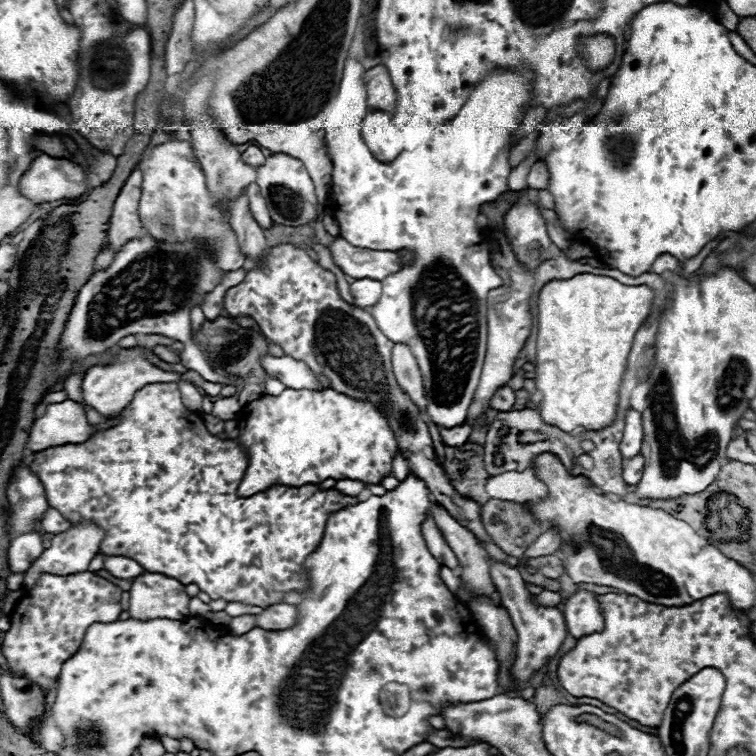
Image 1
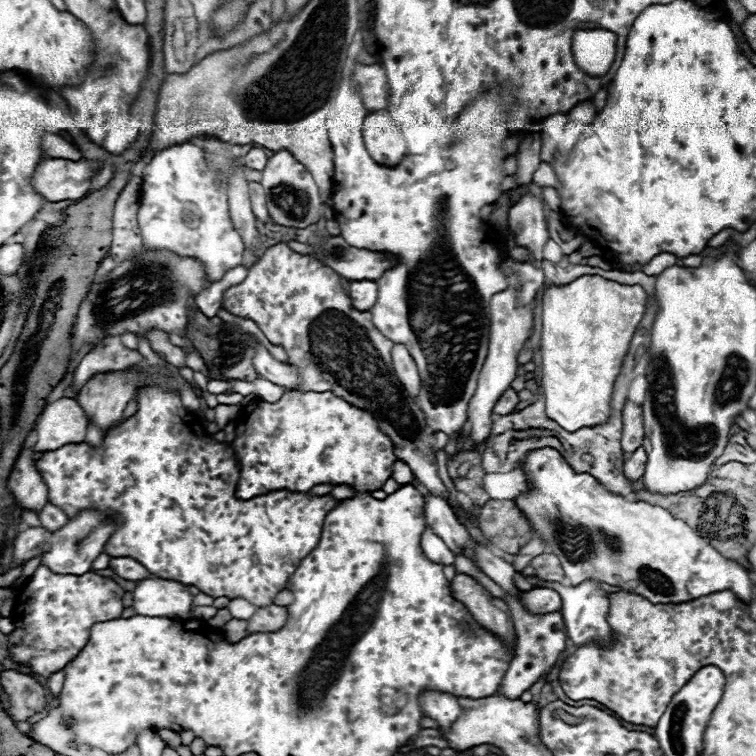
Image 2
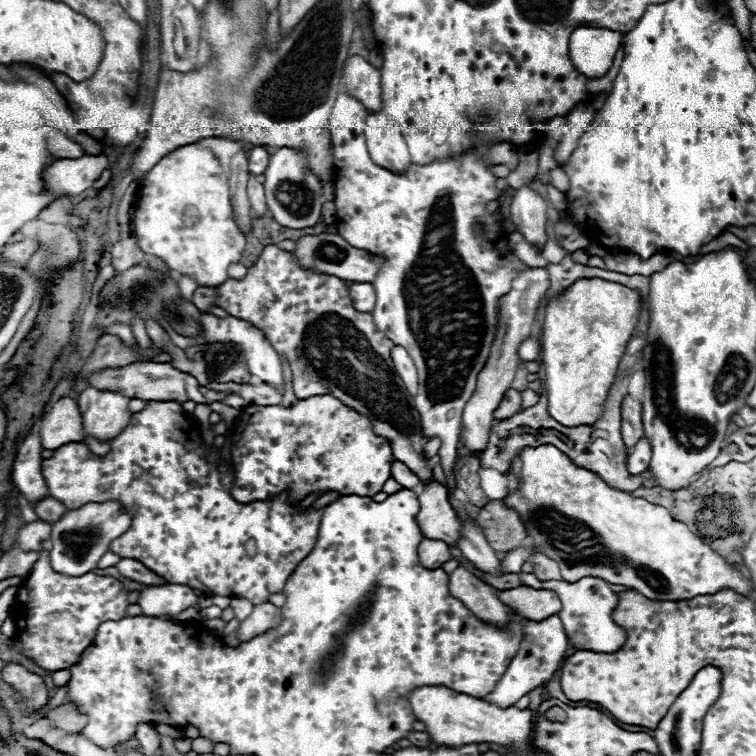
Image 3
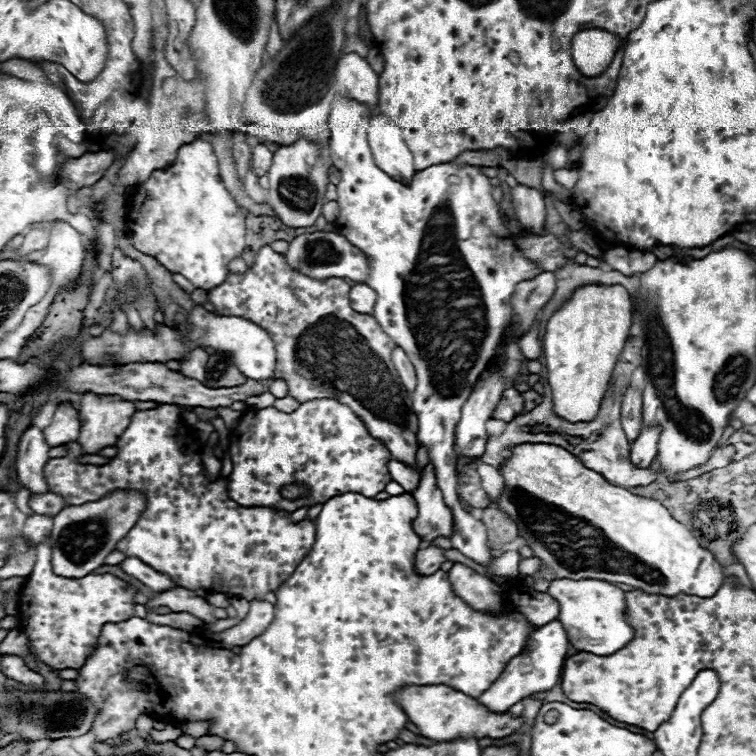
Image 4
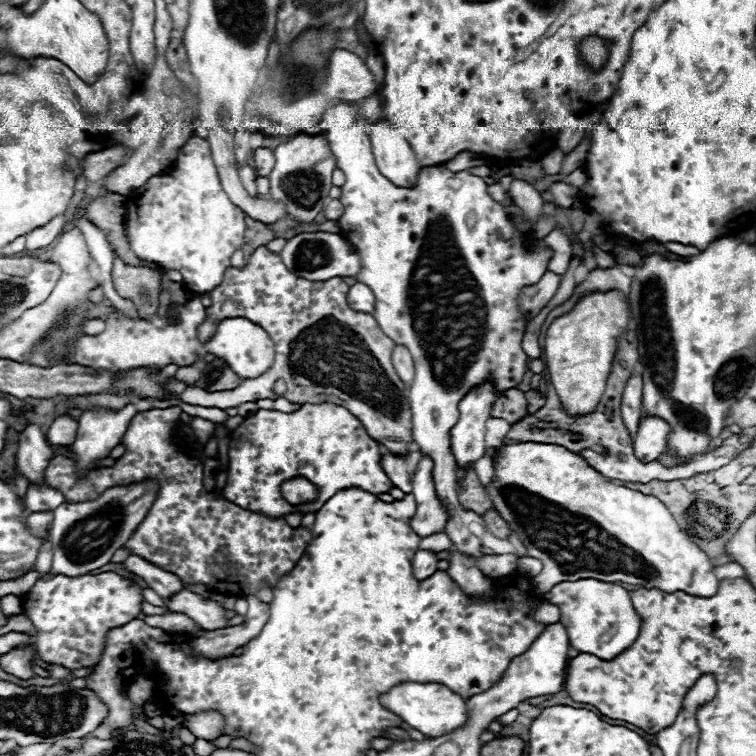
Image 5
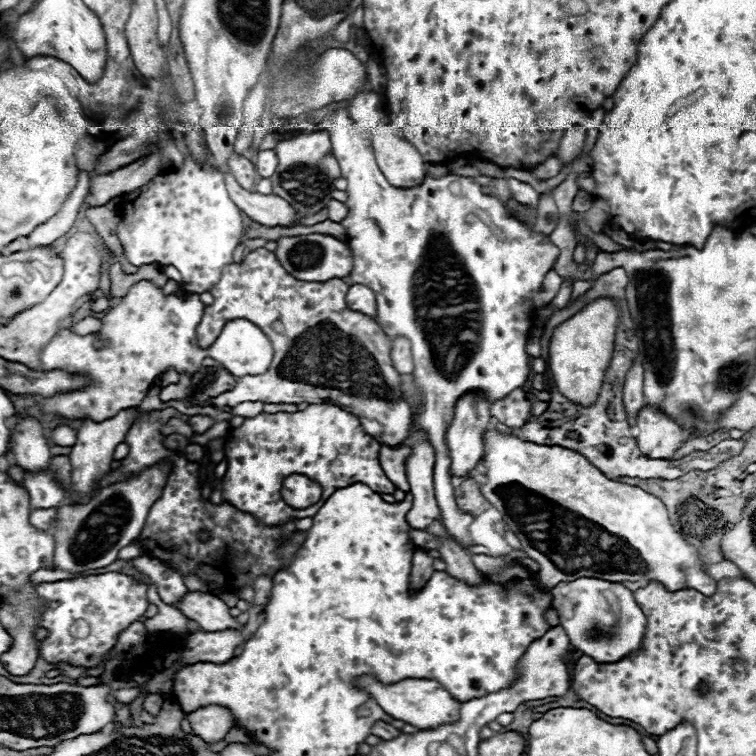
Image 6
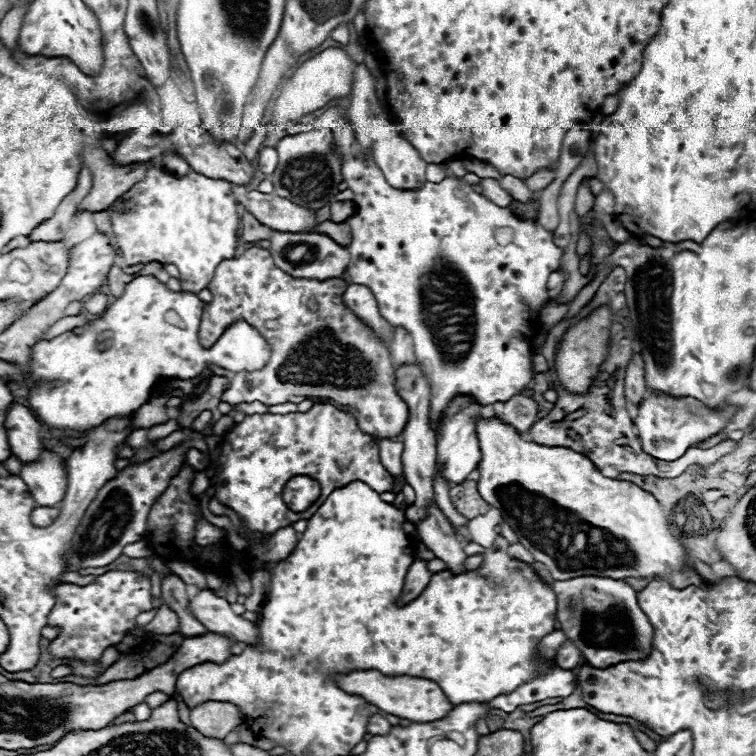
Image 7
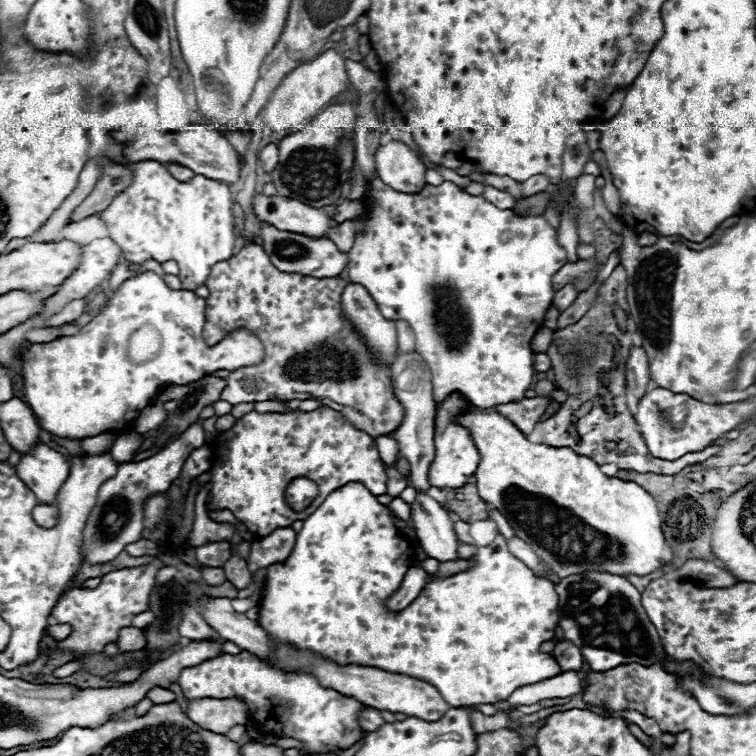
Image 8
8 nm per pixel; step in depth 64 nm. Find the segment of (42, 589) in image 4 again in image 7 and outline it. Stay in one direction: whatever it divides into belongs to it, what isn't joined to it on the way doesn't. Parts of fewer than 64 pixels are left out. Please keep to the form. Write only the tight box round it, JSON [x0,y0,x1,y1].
[48,570,152,662]

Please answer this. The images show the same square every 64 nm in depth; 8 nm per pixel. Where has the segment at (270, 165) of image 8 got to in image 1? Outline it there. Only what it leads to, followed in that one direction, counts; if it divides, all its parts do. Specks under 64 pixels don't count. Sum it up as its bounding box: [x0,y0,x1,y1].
[242,146,266,168]

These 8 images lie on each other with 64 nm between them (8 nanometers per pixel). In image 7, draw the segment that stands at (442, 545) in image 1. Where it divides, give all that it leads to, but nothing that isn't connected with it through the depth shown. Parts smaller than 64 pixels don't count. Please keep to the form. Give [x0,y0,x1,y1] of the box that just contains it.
[398,560,430,604]

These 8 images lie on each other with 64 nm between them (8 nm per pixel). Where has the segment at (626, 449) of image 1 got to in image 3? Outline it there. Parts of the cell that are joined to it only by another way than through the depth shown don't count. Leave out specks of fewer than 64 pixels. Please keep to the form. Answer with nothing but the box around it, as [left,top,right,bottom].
[622,394,644,448]

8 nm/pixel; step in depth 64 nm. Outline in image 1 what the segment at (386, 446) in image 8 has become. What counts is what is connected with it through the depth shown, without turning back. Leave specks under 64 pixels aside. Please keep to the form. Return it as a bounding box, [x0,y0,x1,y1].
[392,451,410,482]

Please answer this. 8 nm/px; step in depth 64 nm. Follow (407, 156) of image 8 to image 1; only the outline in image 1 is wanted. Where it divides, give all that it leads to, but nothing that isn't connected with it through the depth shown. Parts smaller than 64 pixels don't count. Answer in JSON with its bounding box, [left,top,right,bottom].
[360,110,404,162]

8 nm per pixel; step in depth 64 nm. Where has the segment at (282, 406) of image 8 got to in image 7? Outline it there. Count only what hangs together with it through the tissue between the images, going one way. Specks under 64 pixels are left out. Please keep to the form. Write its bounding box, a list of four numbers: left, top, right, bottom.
[228,402,270,416]

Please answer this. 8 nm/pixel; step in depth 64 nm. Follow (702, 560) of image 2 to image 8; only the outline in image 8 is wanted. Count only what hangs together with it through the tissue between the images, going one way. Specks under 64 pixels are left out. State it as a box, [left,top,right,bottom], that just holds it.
[456,408,672,578]

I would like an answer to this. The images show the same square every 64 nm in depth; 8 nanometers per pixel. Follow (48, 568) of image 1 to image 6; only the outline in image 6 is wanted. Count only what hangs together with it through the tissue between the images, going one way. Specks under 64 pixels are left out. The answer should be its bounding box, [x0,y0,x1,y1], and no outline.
[54,460,172,574]

